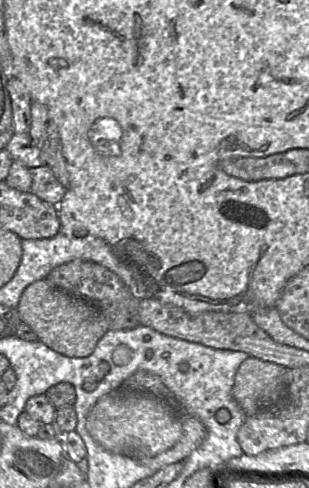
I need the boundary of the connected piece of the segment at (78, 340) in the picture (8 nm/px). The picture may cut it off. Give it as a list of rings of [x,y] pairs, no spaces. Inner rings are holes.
[[[46,278],[31,283],[23,291],[16,307],[20,320],[31,327],[38,340],[67,357],[89,356],[109,330],[100,310],[88,301],[63,291]]]

